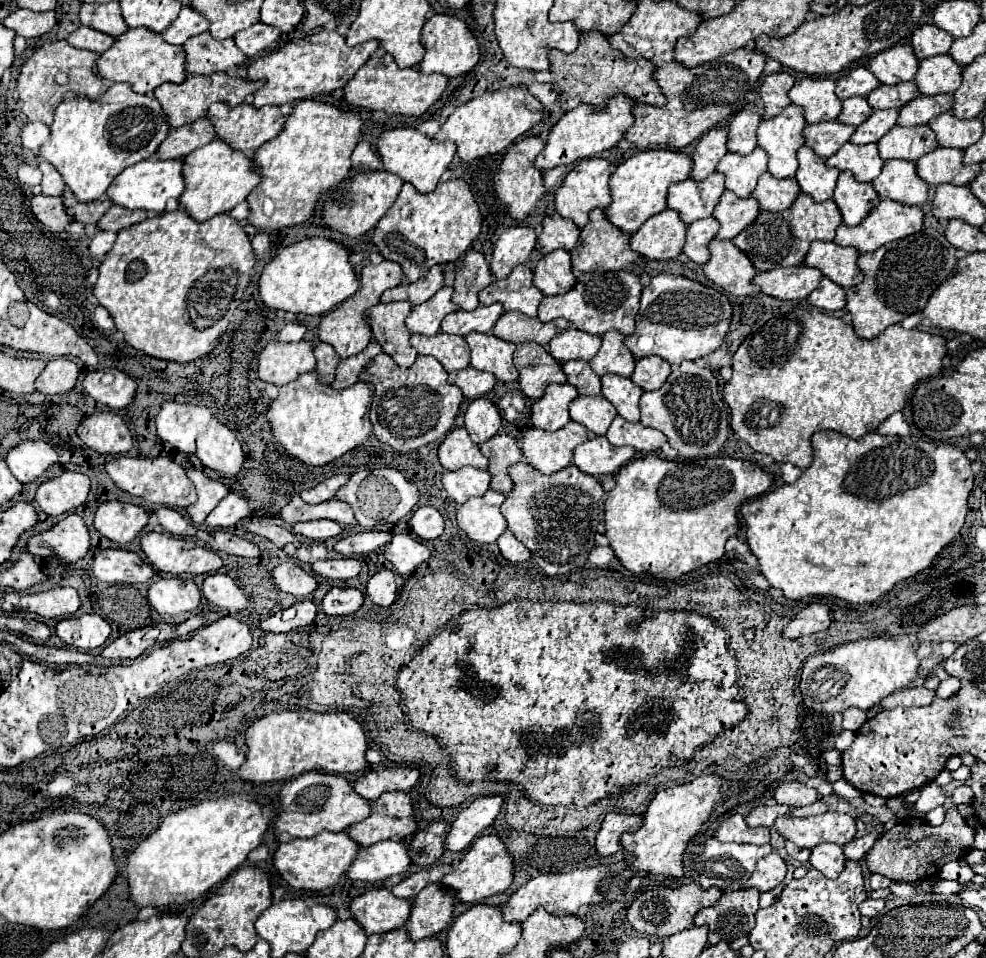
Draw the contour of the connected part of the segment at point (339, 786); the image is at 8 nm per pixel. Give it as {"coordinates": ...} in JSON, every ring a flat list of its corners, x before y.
{"coordinates":[[305,772,281,786,279,808,277,816,273,818,273,832,285,832,291,838,311,838,317,836,321,830,341,832,353,822,361,822,365,816,369,816,369,802,355,794,353,784,347,782,343,776]]}

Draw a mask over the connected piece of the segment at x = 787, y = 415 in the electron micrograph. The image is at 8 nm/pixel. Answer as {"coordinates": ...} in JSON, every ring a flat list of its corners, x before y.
{"coordinates":[[795,308,785,316,769,320,761,330,747,336,733,354,733,376,723,388,723,400,731,410,729,424,755,452,771,456,777,464,791,462,805,470,813,460,809,442,813,432,837,430,849,438,861,438,873,432,889,414,905,406,917,382,941,372,943,356,947,356,945,342,947,340,939,334,931,336,923,330,905,330,901,324,889,326,873,340,859,340,853,326,847,326,837,316]]}

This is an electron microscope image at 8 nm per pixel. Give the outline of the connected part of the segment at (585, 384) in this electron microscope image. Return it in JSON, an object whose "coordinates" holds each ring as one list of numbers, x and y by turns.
{"coordinates":[[569,360,561,364,567,382,577,388,579,394,585,396,597,396,601,394,601,378,589,370,589,364,585,360]]}

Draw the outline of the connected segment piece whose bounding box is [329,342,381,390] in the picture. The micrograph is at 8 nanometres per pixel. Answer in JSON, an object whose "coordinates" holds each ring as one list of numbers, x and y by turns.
{"coordinates":[[369,342,363,352,341,360,337,366,337,372,335,372,335,380,329,386,335,390,353,386,359,380,361,368,367,366,367,362,371,362,371,358,375,358,379,352,381,352,381,346,377,346,377,342]]}

